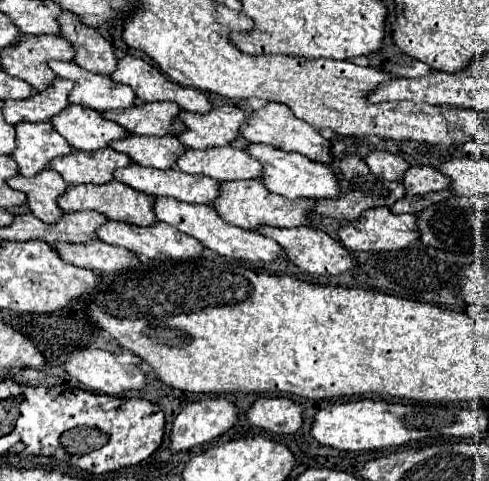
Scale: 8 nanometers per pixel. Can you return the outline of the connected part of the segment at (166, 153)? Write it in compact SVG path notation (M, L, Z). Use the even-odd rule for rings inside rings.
M128 136L124 140L116 140L110 148L128 154L136 164L146 162L144 166L152 166L158 170L168 170L166 164L176 164L178 156L186 150L186 146L176 136Z

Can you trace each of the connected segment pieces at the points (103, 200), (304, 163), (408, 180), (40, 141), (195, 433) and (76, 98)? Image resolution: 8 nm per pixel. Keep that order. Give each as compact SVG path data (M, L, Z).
M112 180L108 184L102 186L94 186L94 184L84 184L84 186L68 186L66 194L58 200L60 208L64 212L78 212L78 210L96 210L104 216L108 216L110 220L118 220L118 222L128 222L128 224L136 224L136 226L152 226L158 222L156 216L150 218L150 214L154 214L154 196L144 194L144 192L134 192L130 186Z
M250 144L246 148L256 160L262 162L264 172L264 184L268 190L278 192L280 196L286 196L290 200L294 198L338 198L340 196L340 184L336 178L334 168L328 168L328 164L312 162L308 156L302 154L286 154L284 150L278 150L274 146L266 144Z
M410 166L404 174L406 192L412 196L424 196L438 190L448 190L450 178L432 166Z
M50 122L16 124L16 150L12 158L20 166L22 176L36 176L50 166L50 160L70 154L74 148L50 128Z
M204 398L192 402L174 418L170 430L170 452L184 452L224 434L236 422L236 408L226 398Z
M52 60L50 68L60 78L74 80L74 90L70 92L70 102L80 104L98 112L116 110L116 108L134 108L136 96L134 90L126 84L114 84L108 76L86 72L84 68L78 68L74 62L58 62Z

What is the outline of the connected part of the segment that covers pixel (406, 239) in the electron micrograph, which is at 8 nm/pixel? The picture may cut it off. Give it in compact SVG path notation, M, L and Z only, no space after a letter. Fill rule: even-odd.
M372 208L362 214L360 220L350 222L348 226L340 228L340 242L354 250L354 252L386 252L386 250L398 250L398 248L408 248L410 244L418 242L418 226L416 226L416 214L394 214L390 208Z

